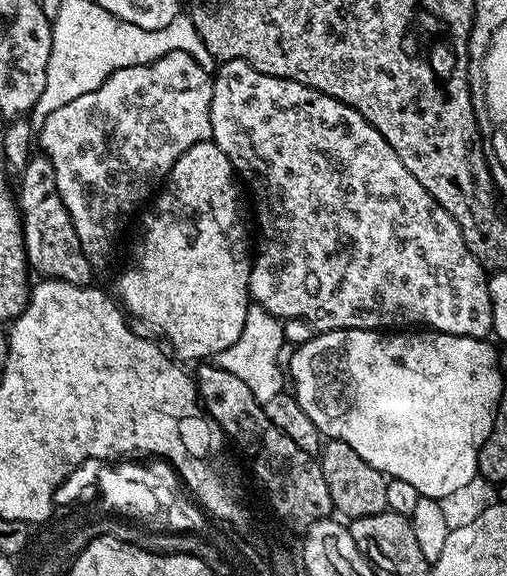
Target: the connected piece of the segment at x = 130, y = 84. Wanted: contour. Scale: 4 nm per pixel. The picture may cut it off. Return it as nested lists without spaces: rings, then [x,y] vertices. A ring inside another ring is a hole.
[[[187,52],[167,53],[154,63],[134,64],[111,73],[99,89],[83,93],[83,97],[76,96],[75,101],[67,101],[62,108],[55,109],[47,121],[39,123],[40,150],[49,159],[59,197],[63,197],[71,225],[75,225],[79,236],[79,245],[83,245],[83,253],[87,253],[90,263],[100,265],[108,261],[117,243],[117,218],[131,214],[141,202],[144,204],[168,179],[175,161],[183,157],[191,145],[204,143],[212,136],[212,92],[211,75],[195,58]]]

